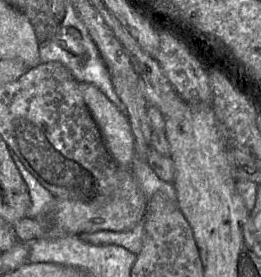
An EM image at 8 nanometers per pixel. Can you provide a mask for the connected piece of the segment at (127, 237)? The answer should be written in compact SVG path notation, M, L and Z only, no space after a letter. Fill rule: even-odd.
M144 220L138 222L132 229L124 232L97 231L84 233L79 237L93 245L118 245L138 255L142 249Z

